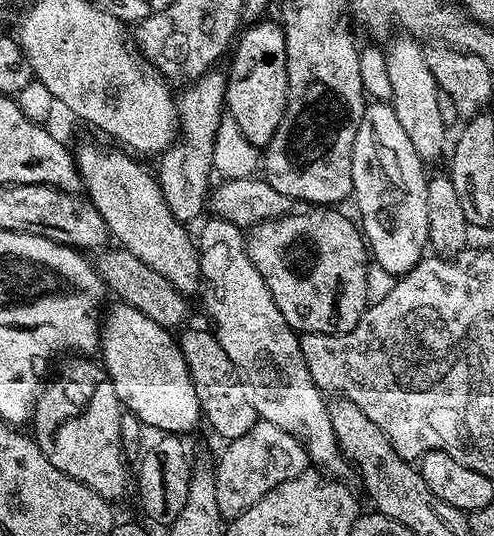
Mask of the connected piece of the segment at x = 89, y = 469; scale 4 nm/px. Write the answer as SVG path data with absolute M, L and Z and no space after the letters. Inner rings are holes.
M74 358L59 378L58 392L39 395L34 402L32 438L40 446L44 458L68 478L88 486L104 499L117 502L132 488L132 472L126 469L127 453L122 451L120 422L124 415L105 367L81 364Z

